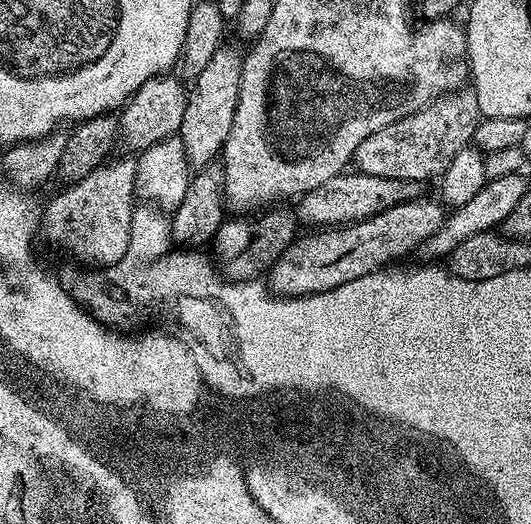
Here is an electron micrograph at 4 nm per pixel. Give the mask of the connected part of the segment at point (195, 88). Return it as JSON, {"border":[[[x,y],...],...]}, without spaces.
{"border":[[[221,45],[210,57],[206,69],[191,80],[187,88],[186,113],[182,113],[182,125],[178,136],[185,147],[185,156],[193,168],[199,169],[213,162],[223,152],[226,137],[234,125],[234,109],[238,107],[238,89],[242,81],[244,55],[228,45]]]}

